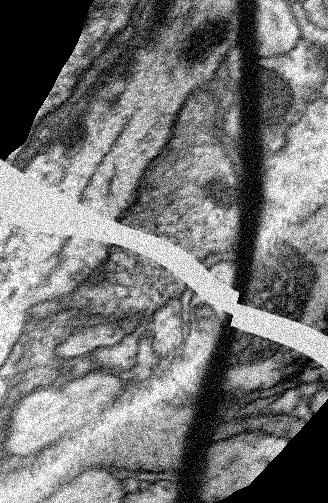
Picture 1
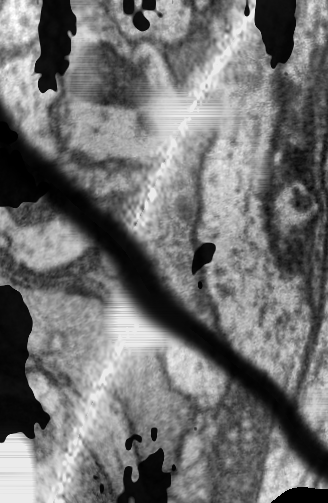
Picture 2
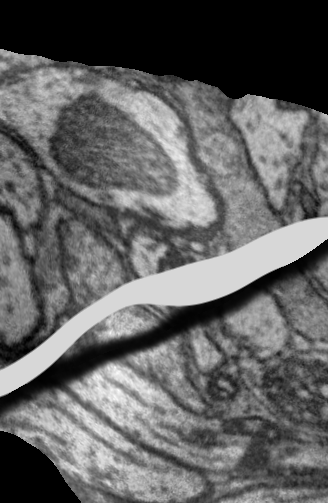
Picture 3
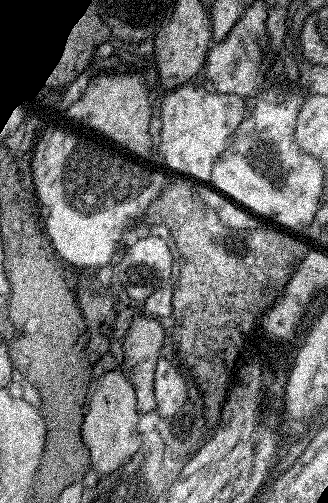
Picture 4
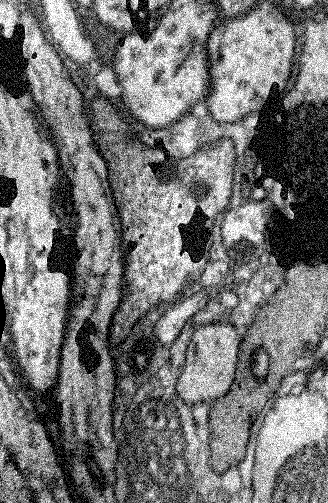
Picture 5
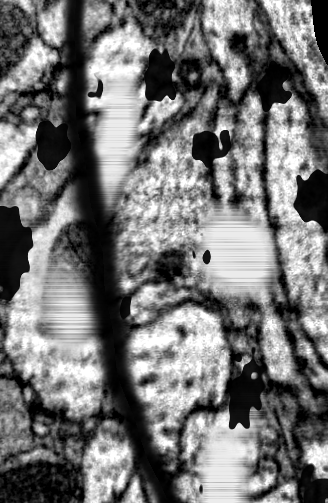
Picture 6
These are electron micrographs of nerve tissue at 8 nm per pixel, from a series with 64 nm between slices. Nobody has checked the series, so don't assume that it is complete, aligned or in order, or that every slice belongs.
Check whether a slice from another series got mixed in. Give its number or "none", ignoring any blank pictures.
none

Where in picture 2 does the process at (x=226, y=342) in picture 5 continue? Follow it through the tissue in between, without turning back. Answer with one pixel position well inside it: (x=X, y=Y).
(x=195, y=363)

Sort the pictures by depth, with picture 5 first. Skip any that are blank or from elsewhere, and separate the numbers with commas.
5, 3, 6, 4, 2, 1

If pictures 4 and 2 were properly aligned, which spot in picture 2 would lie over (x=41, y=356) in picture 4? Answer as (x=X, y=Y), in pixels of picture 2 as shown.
(x=84, y=357)

